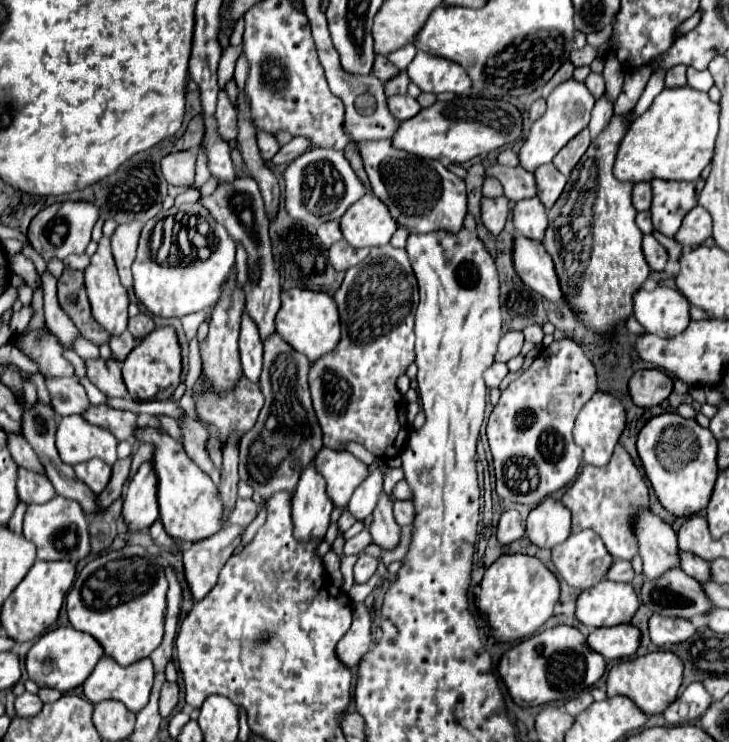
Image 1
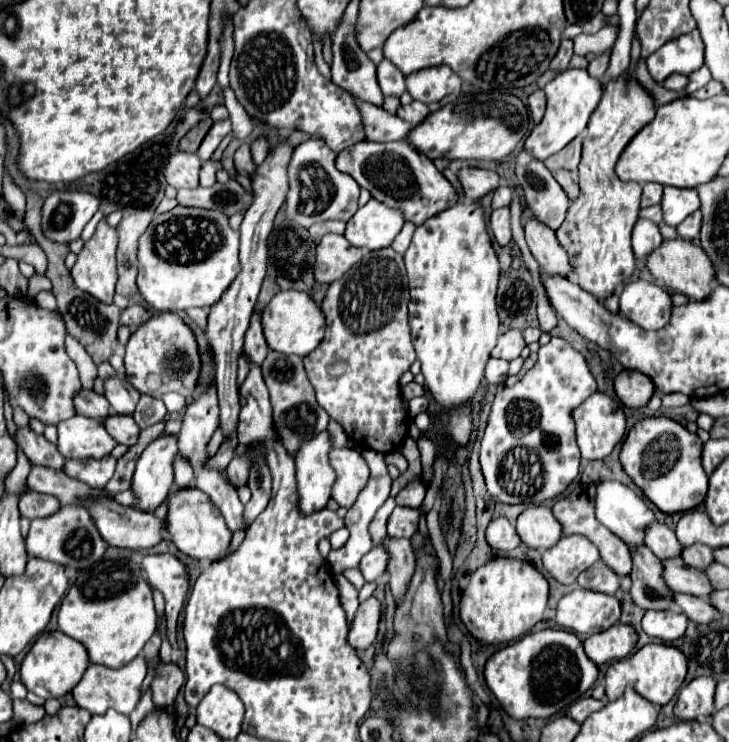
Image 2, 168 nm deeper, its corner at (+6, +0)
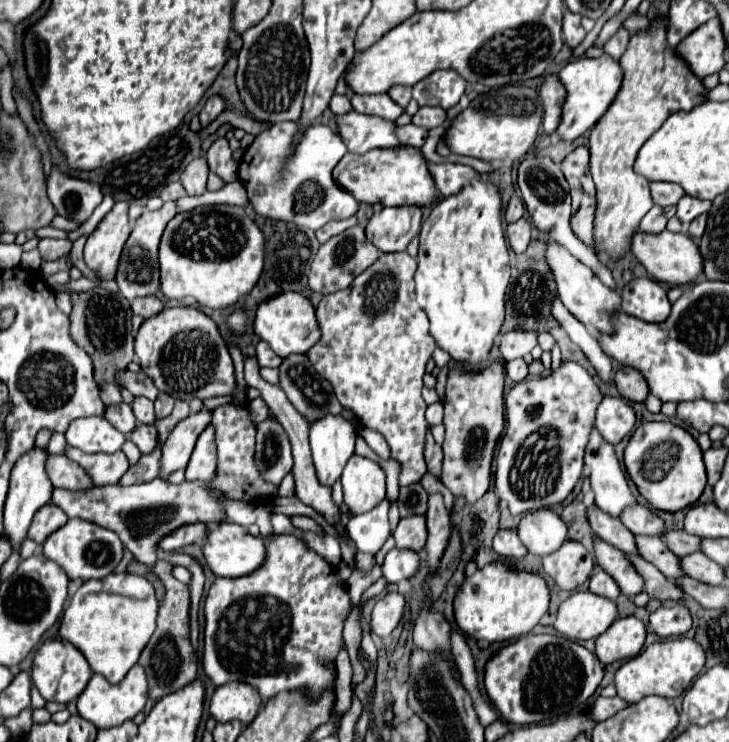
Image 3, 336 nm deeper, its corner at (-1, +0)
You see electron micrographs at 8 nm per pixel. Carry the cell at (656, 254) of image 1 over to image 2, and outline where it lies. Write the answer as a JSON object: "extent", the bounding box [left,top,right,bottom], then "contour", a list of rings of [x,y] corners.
{"extent":[632,219,662,259],"contour":[[[640,219],[634,225],[634,231],[632,231],[634,255],[638,259],[646,259],[654,249],[658,249],[658,245],[662,245],[662,237],[660,237],[660,231],[658,231],[658,225],[654,225],[652,221]]]}

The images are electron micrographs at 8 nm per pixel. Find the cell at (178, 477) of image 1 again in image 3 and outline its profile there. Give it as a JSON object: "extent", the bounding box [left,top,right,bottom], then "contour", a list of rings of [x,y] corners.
{"extent":[203,523,265,577],"contour":[[[235,523],[207,525],[209,541],[203,545],[203,553],[209,569],[217,577],[243,577],[261,567],[265,559],[265,545],[261,537],[249,535],[249,531]]]}

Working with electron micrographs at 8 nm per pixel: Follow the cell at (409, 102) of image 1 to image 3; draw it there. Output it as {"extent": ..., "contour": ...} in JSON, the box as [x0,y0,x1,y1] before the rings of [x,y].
{"extent":[413,107,447,129],"contour":[[[421,107],[413,117],[413,125],[433,129],[439,127],[445,119],[447,119],[447,111],[443,107]]]}

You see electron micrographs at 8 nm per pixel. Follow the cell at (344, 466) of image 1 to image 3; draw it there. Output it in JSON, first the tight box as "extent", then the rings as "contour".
{"extent":[341,455,385,513],"contour":[[[353,455],[341,481],[345,503],[353,513],[367,513],[385,499],[385,471],[371,459]]]}

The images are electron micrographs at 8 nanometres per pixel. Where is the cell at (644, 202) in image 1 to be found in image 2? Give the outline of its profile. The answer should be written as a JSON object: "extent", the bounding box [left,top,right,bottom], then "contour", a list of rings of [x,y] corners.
{"extent":[640,183,662,207],"contour":[[[646,183],[642,187],[642,201],[640,201],[640,205],[642,207],[650,207],[654,203],[660,203],[660,197],[662,197],[662,185]]]}

